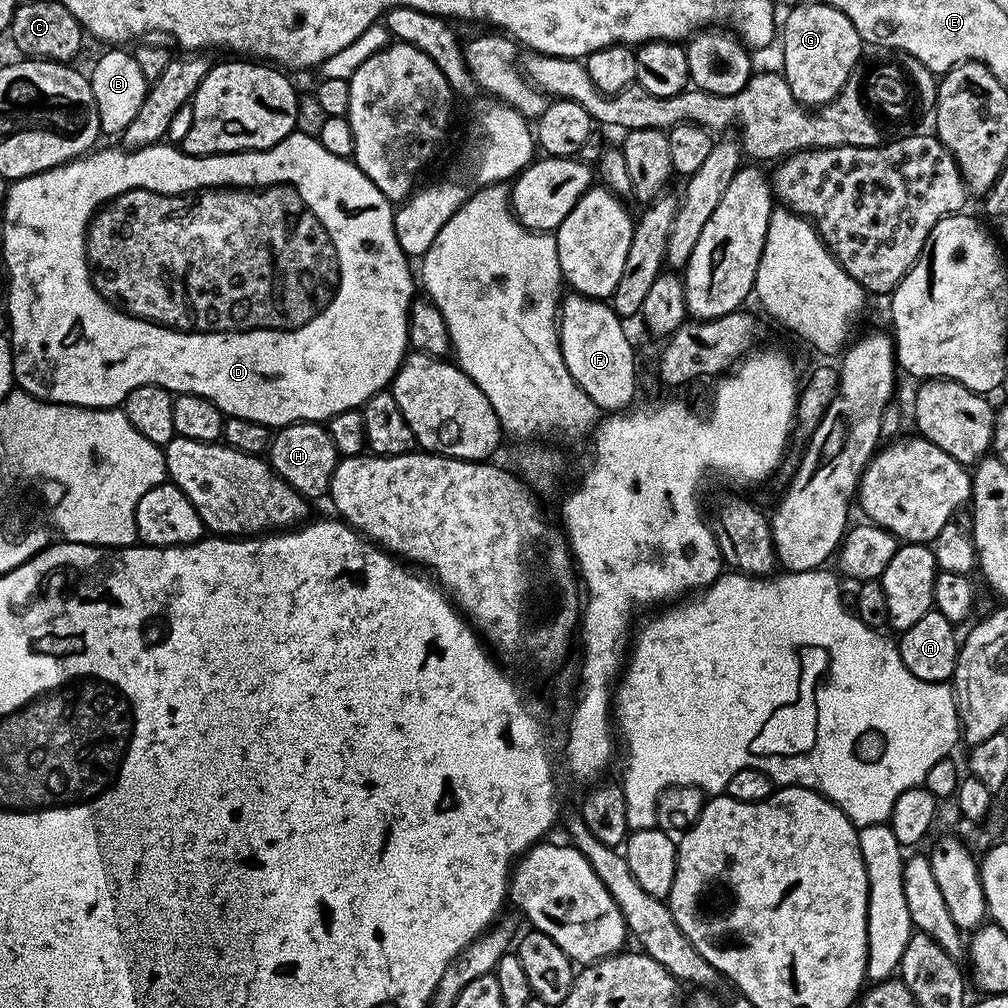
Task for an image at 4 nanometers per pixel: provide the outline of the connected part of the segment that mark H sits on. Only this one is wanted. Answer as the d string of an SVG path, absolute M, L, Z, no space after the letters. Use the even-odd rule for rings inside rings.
M301 420L298 424L285 424L277 432L280 433L271 437L266 448L266 459L272 465L272 471L309 502L315 502L319 496L327 497L338 459L327 427L320 422Z

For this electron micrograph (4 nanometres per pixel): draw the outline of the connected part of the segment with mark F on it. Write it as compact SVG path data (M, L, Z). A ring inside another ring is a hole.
M569 295L560 301L558 317L560 349L566 370L570 370L574 382L586 390L597 409L608 414L619 413L627 409L636 396L636 352L624 329L625 321L616 315L611 303L603 299Z

